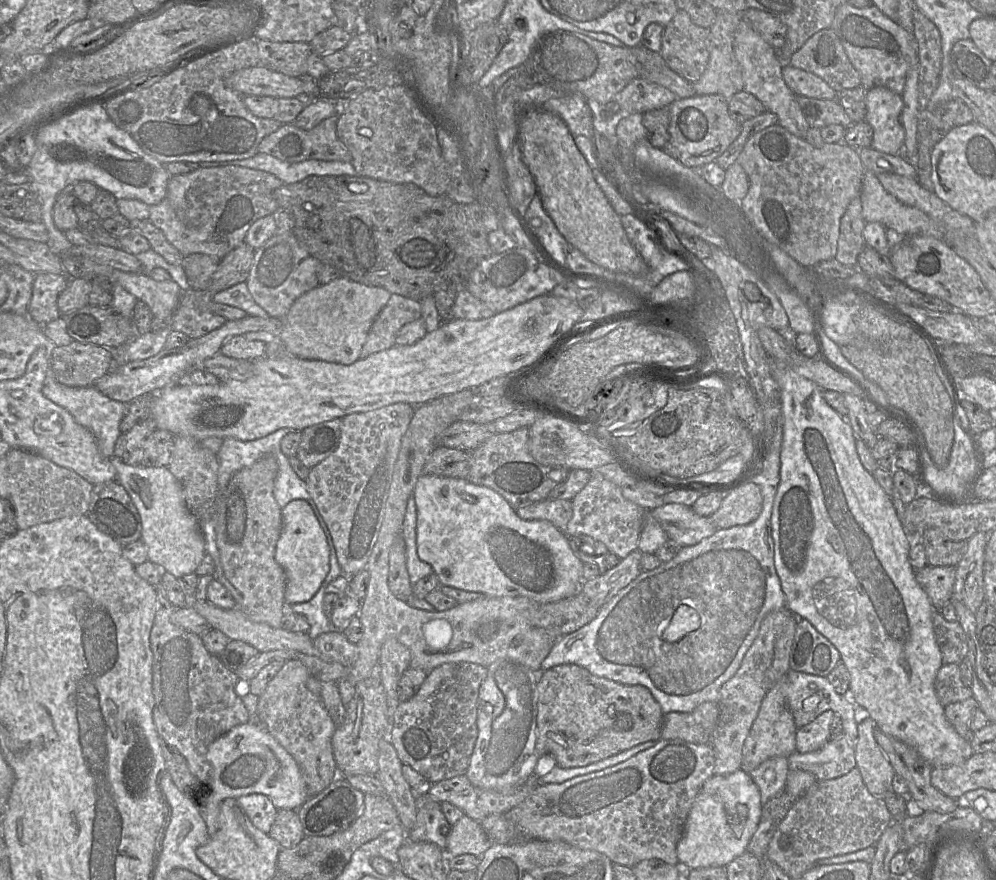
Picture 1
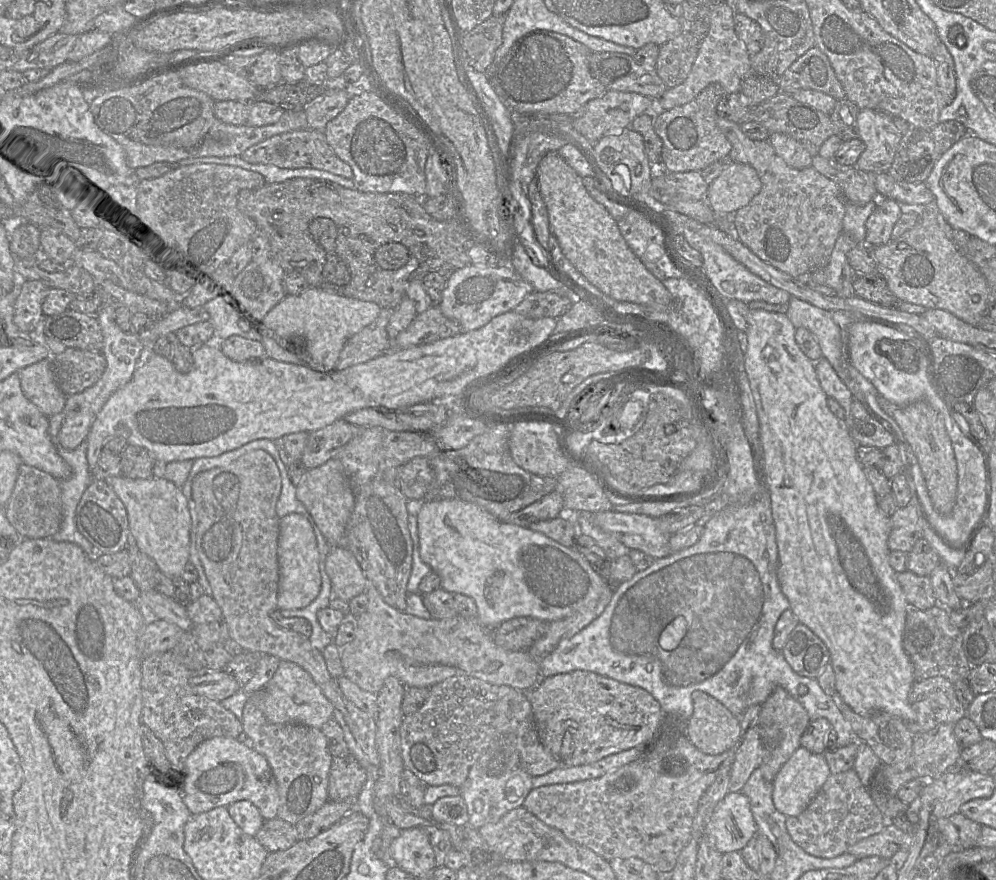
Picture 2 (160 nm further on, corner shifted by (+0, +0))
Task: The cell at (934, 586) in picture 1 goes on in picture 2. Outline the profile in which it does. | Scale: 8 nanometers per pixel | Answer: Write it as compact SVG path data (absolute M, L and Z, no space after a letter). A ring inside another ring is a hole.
M906 570L897 572L896 578L909 607L926 610L938 604L929 576L919 576Z

